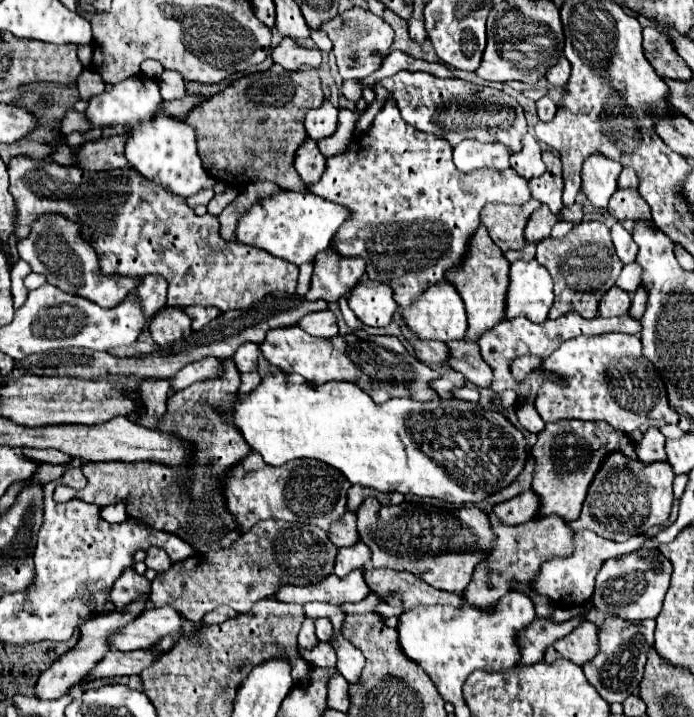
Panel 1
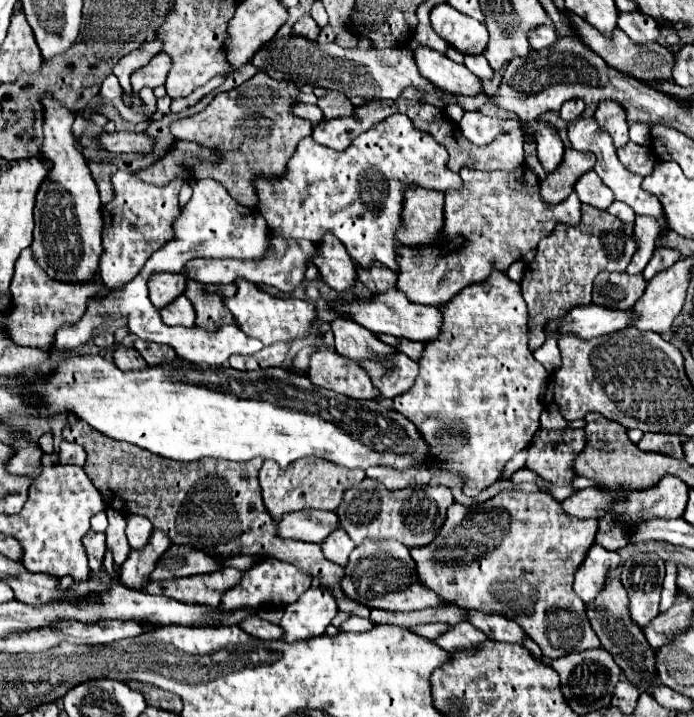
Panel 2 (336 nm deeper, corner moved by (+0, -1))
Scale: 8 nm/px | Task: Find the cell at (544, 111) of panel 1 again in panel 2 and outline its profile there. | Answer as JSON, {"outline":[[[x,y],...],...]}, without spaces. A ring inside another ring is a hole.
{"outline":[[[575,99],[575,101],[563,103],[563,107],[561,107],[561,111],[559,111],[559,117],[569,123],[569,121],[577,119],[577,117],[583,113],[583,109],[585,109],[585,103],[581,103],[581,99]]]}

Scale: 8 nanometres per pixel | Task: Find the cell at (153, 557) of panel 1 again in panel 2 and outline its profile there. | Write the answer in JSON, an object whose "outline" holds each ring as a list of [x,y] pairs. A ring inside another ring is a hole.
{"outline":[[[127,515],[127,539],[131,549],[143,549],[149,543],[153,525],[149,523],[149,519],[141,517],[141,515]]]}

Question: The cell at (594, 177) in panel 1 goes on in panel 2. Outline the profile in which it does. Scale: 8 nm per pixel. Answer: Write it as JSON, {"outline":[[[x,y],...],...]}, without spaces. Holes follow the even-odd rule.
{"outline":[[[599,103],[593,119],[597,121],[601,131],[611,135],[615,149],[621,149],[629,143],[629,127],[625,123],[625,113],[621,111],[619,103]]]}

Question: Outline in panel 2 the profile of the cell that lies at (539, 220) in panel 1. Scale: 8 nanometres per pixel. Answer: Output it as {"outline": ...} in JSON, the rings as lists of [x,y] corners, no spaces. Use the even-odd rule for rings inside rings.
{"outline":[[[567,149],[561,167],[553,171],[553,175],[547,175],[545,181],[541,181],[539,185],[541,199],[547,205],[557,205],[565,201],[571,195],[577,179],[591,169],[593,169],[593,155],[581,153],[575,149]]]}

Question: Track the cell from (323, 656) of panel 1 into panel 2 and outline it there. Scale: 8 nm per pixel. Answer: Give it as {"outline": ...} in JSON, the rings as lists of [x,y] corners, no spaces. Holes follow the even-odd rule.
{"outline":[[[323,587],[305,591],[297,603],[285,607],[285,615],[281,619],[281,641],[297,643],[323,635],[337,611],[335,599]]]}

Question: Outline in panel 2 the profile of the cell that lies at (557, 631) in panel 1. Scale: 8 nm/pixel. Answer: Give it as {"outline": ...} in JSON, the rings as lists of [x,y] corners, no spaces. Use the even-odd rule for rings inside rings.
{"outline":[[[459,623],[455,625],[451,631],[447,631],[445,635],[437,637],[435,643],[441,643],[441,647],[445,647],[445,651],[473,651],[479,645],[483,645],[485,641],[489,641],[489,637],[483,631],[477,631],[471,623]]]}

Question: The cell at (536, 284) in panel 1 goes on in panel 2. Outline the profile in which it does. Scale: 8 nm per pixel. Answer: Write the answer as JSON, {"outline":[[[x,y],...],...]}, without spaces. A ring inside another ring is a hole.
{"outline":[[[493,271],[485,283],[465,287],[465,291],[441,309],[445,311],[445,335],[427,343],[413,387],[393,399],[393,409],[409,415],[409,419],[417,423],[417,429],[425,435],[431,447],[429,461],[435,467],[463,475],[467,479],[463,487],[465,495],[475,497],[481,489],[501,477],[505,465],[517,451],[531,443],[539,429],[549,373],[529,351],[527,305],[519,283],[511,281],[505,273]]]}

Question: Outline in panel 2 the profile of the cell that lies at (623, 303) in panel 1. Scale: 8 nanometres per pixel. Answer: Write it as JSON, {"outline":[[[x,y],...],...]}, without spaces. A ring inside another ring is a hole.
{"outline":[[[605,271],[593,283],[593,303],[613,311],[627,311],[643,295],[645,285],[643,275]]]}

